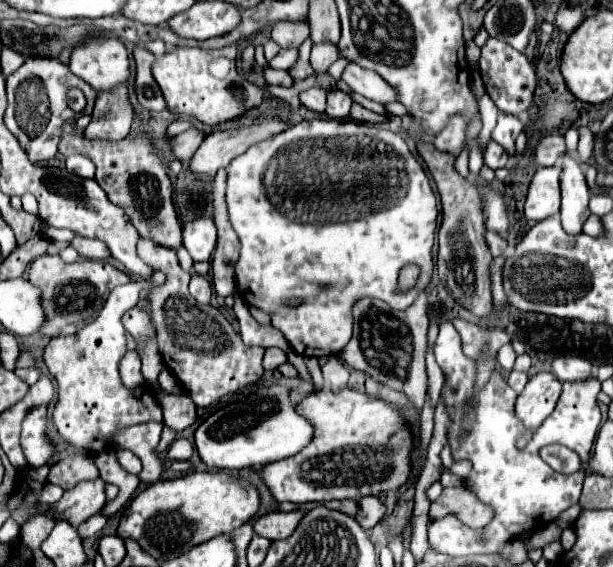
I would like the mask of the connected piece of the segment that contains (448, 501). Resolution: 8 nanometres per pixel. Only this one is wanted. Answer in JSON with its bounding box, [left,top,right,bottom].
[429,487,493,529]

